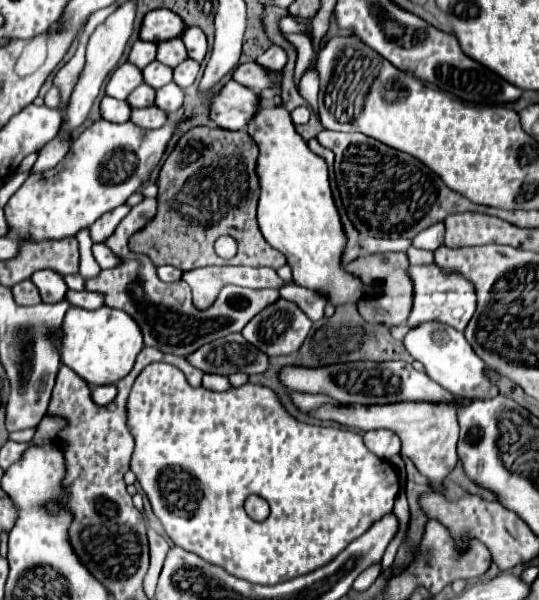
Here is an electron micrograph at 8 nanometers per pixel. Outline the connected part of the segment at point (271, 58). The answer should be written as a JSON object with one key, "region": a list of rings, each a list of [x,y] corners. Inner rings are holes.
{"region":[[[271,46],[257,58],[257,62],[263,64],[267,70],[283,70],[283,66],[287,64],[287,52],[281,46]]]}

